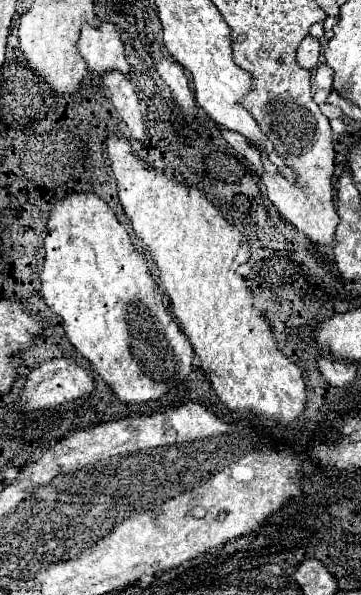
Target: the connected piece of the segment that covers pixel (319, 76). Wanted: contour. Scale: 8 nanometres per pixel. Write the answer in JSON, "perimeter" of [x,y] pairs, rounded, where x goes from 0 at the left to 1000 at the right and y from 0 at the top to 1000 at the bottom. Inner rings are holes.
{"perimeter":[[[886,108],[870,121],[870,141],[886,151],[920,151],[920,118],[903,108]]]}

